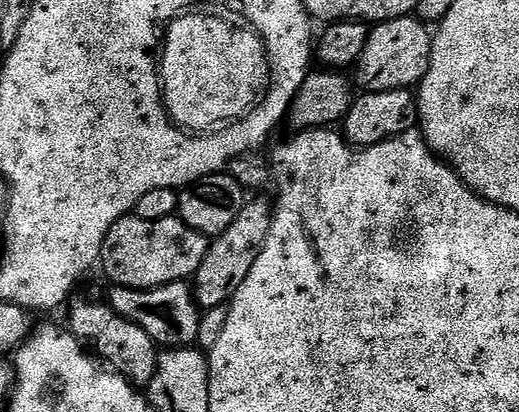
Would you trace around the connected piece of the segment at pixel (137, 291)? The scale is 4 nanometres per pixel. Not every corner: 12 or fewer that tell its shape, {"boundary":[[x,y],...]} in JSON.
{"boundary":[[111,287],[115,312],[163,349],[198,339],[193,287]]}

